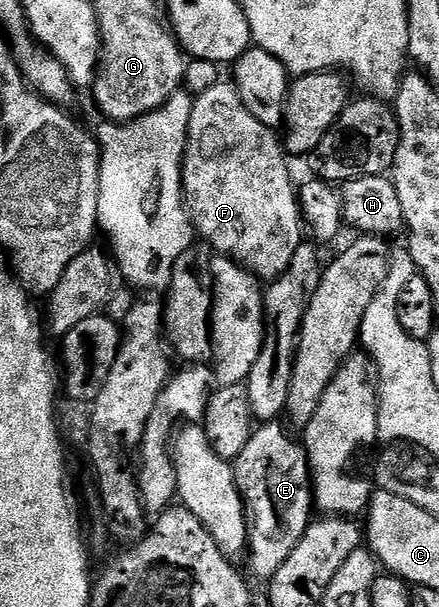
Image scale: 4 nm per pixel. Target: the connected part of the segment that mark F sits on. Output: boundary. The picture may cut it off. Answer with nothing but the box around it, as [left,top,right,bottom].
[182,82,304,282]

